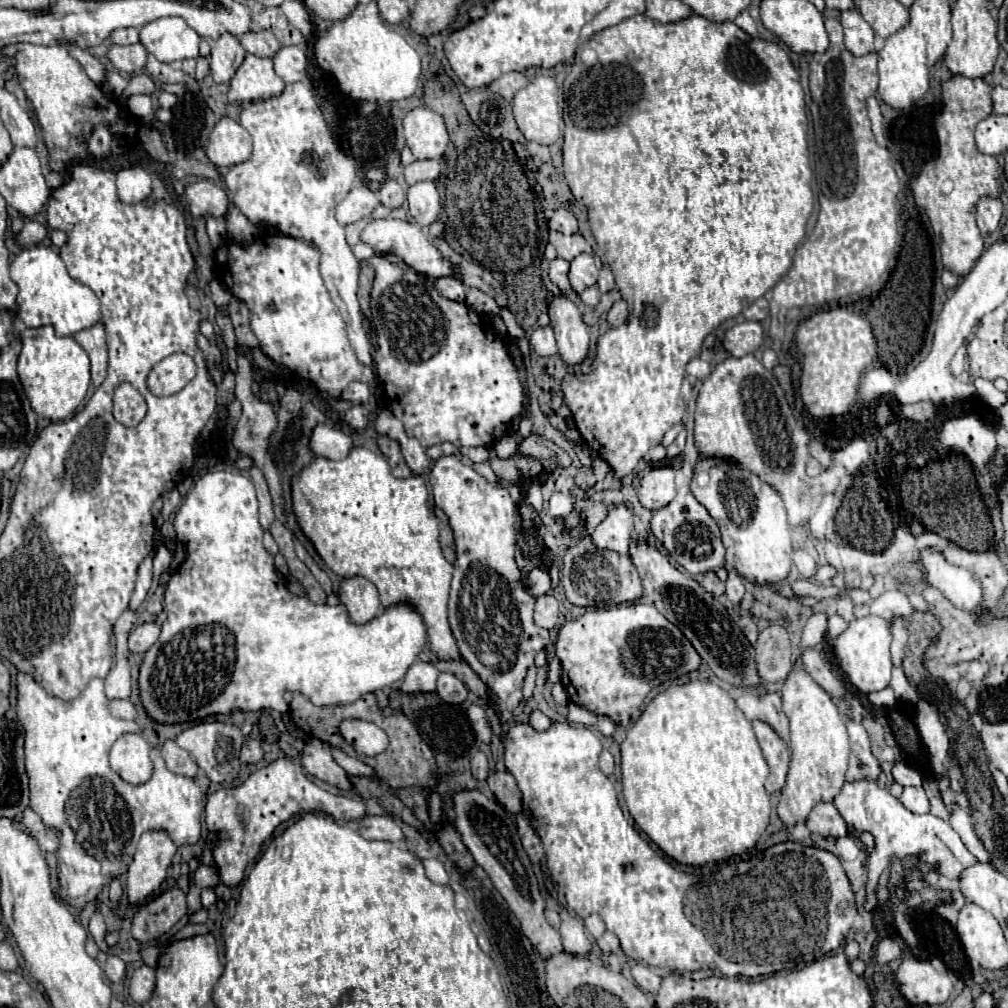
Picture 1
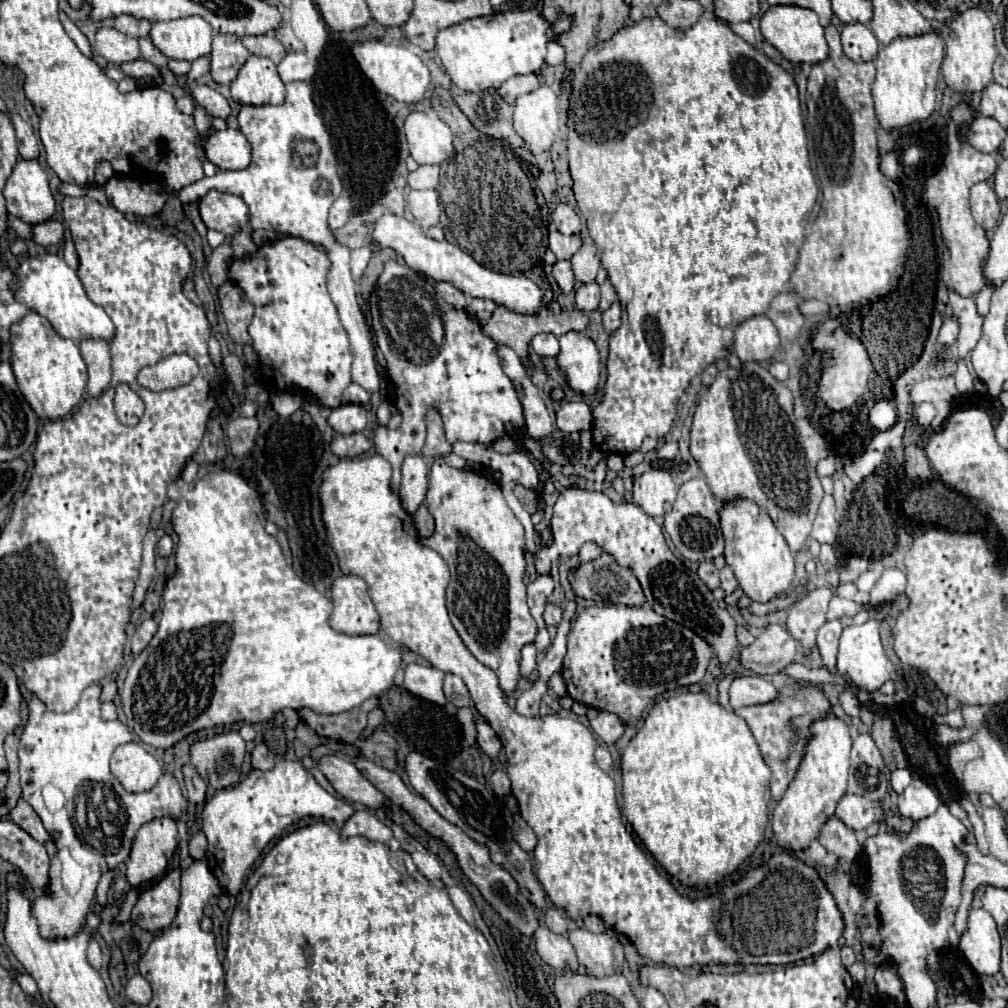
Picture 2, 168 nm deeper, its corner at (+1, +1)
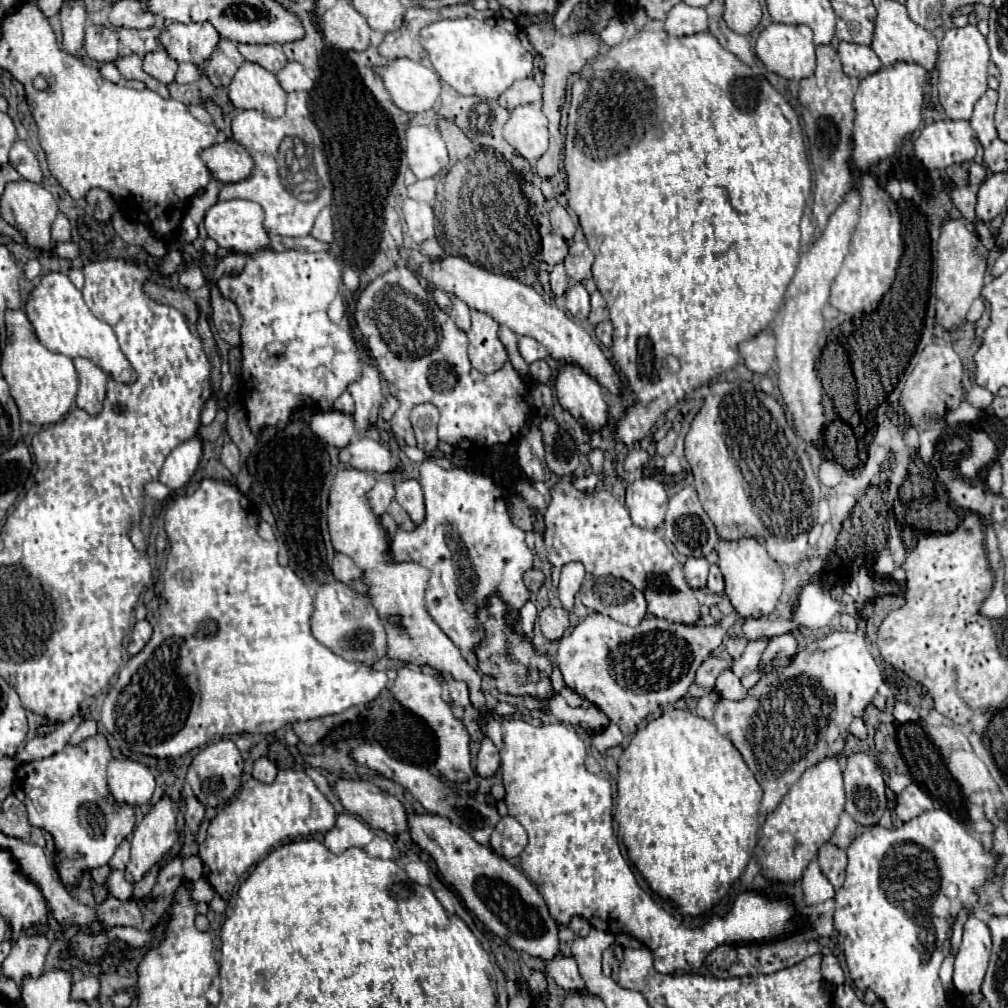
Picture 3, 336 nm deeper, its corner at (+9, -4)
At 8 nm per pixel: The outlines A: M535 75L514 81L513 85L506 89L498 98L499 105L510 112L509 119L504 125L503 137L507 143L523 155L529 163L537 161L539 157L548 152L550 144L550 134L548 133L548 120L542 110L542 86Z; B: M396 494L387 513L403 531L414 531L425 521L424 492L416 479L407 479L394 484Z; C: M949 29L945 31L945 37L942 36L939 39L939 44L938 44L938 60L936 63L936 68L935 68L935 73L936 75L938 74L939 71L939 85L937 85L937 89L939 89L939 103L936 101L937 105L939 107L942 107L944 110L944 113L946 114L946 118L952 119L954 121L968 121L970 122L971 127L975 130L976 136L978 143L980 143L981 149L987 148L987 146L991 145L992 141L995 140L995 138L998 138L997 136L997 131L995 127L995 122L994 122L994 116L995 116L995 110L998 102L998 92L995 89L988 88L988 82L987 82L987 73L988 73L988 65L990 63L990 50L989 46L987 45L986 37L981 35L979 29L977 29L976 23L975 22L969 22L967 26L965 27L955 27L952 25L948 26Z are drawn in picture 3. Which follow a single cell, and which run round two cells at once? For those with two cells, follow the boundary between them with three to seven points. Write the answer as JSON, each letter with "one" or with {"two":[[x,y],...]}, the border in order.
{"A":{"two":[[541,102],[519,104],[510,112]]},"B":{"two":[[394,500],[406,513],[415,526]]},"C":{"two":[[988,88],[974,104],[970,121]]}}

